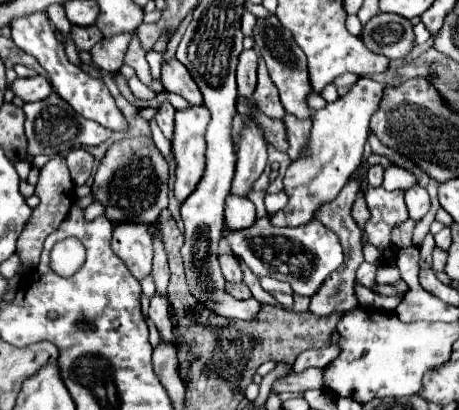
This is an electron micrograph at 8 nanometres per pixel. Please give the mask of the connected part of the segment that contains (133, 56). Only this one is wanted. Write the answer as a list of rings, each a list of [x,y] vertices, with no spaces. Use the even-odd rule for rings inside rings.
[[[134,34],[132,40],[130,40],[130,44],[128,44],[128,52],[126,52],[126,56],[124,56],[124,64],[132,66],[132,68],[136,70],[136,76],[138,76],[148,88],[152,88],[152,90],[156,90],[156,92],[164,92],[162,84],[150,76],[150,68],[148,68],[148,62],[146,62],[144,56],[146,56],[146,50],[142,48],[142,42],[138,42],[138,36]]]

